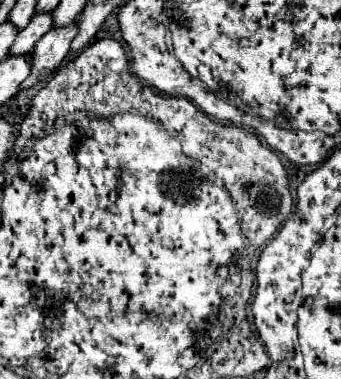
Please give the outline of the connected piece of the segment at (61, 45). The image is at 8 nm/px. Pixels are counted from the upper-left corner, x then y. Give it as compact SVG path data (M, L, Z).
M78 21L66 25L66 27L54 27L48 31L32 49L32 73L22 83L20 89L28 89L36 85L38 81L46 79L56 67L64 61L64 57L70 51L70 43L78 35Z

